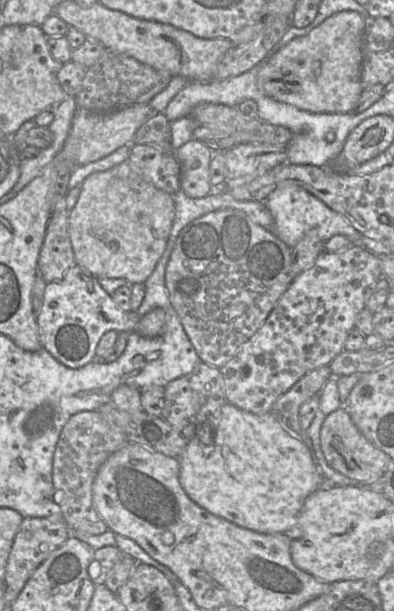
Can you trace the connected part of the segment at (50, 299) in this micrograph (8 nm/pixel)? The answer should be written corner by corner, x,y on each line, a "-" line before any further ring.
74,265
59,281
47,283
40,311
36,314
40,343
56,360
69,368
80,368
96,357
100,338
110,330
137,332
144,337
156,337
164,329
166,313
155,308
145,315
121,310
98,279
87,269

